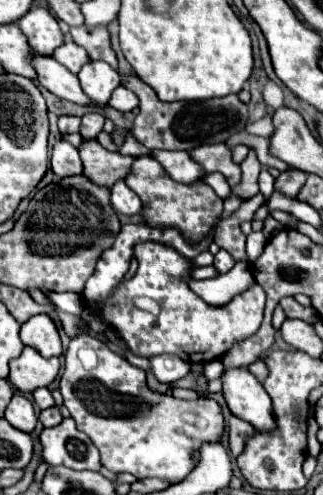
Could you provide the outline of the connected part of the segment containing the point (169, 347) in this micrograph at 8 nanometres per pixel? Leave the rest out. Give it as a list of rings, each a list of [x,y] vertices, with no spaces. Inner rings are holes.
[[[140,242],[134,246],[134,256],[138,260],[138,272],[134,278],[118,284],[102,308],[108,324],[120,332],[134,354],[146,358],[156,354],[176,354],[188,364],[206,364],[226,354],[232,344],[254,336],[260,328],[266,302],[266,292],[260,284],[252,284],[224,306],[212,306],[190,290],[188,280],[196,266],[174,248],[160,242]],[[144,296],[158,302],[158,314],[140,310]]]

